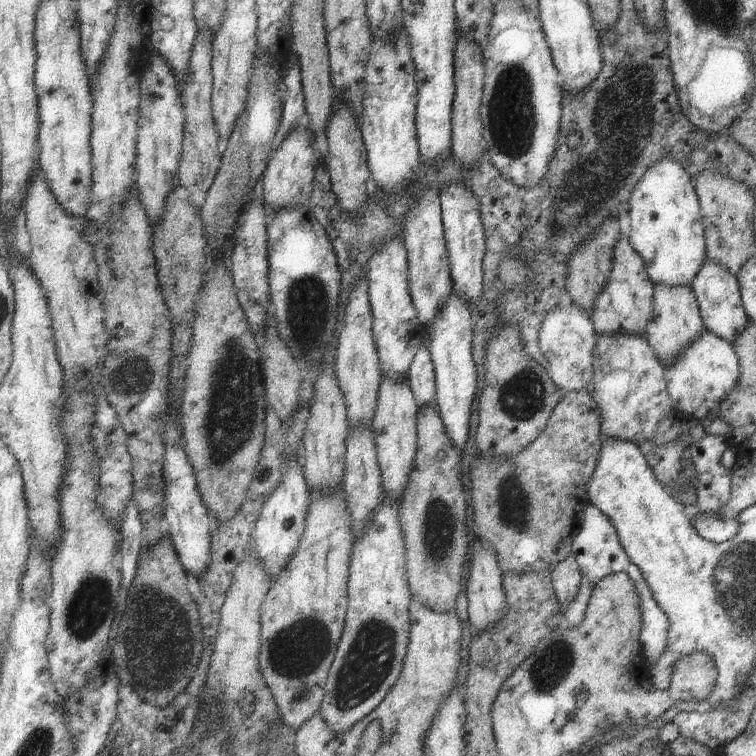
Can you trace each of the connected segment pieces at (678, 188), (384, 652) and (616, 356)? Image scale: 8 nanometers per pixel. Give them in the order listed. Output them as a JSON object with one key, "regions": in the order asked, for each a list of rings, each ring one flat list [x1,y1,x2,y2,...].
{"regions":[[[670,158,663,159,645,171,645,174,634,184,630,198,627,209,629,216,627,239,631,242,633,250,641,257,648,279,653,285,670,287,687,285,690,288,706,253,700,206,690,176,678,162]],[[386,493,368,531,355,539,352,550,352,566,348,582,349,608,345,621,344,636,340,640,336,658,329,671,326,695,320,708,320,716,327,726,339,737,347,733,365,717,368,717,396,686,404,670,408,646,412,636,412,590,408,577,408,561,405,537,400,521,399,502,391,501]],[[599,335,591,358,592,375,586,389,599,406,601,438,629,441,638,448,647,444,658,421,675,410,653,349,644,336]]]}

